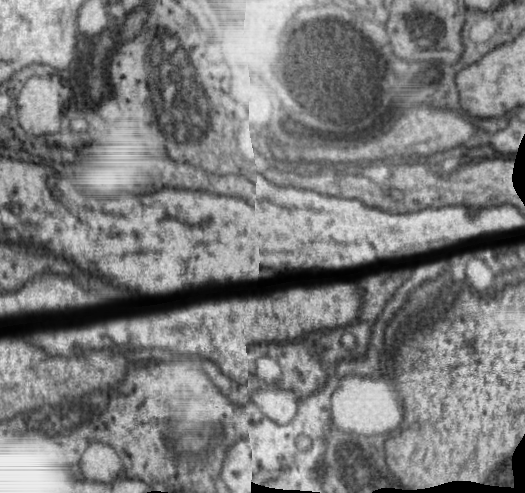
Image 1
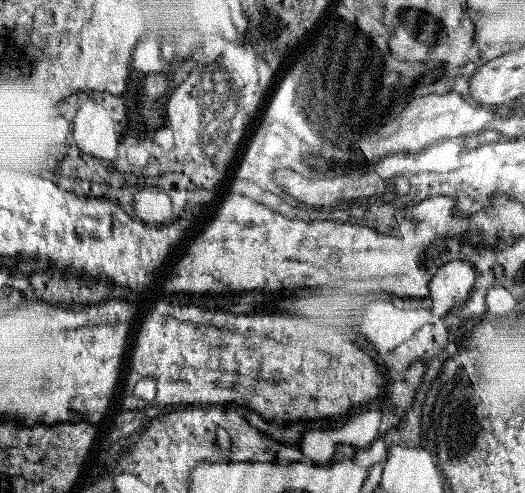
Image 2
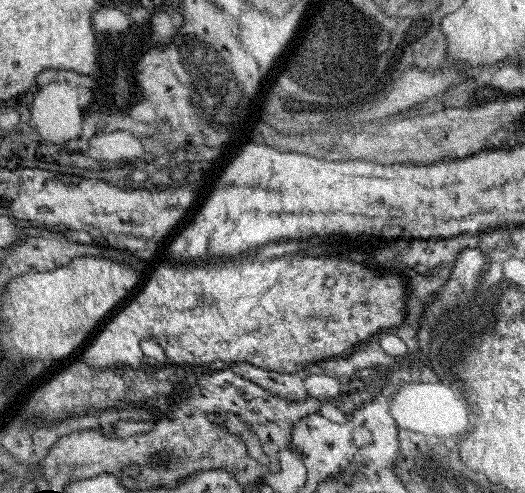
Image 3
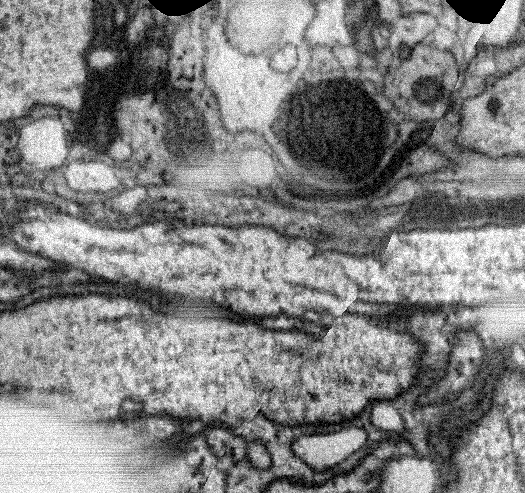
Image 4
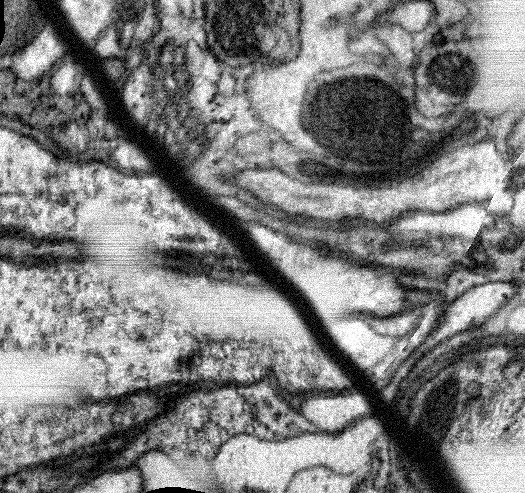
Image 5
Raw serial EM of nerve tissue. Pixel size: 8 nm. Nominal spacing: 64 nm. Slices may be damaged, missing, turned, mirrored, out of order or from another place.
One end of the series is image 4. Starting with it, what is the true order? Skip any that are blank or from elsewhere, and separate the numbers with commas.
4, 3, 1, 2, 5

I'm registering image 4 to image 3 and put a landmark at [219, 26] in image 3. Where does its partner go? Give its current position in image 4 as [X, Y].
[194, 66]

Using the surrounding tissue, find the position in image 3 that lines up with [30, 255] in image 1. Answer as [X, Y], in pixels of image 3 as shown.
[63, 242]

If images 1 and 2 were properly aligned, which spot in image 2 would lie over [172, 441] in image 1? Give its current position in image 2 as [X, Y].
[209, 480]

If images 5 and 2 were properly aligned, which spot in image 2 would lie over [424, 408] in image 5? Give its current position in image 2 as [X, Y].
[448, 417]

